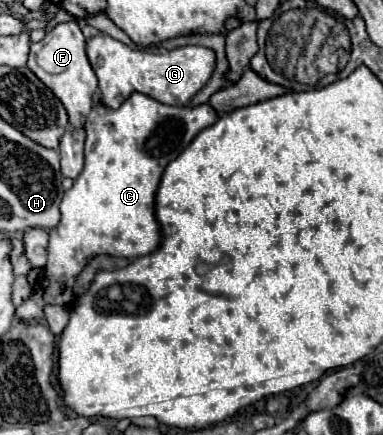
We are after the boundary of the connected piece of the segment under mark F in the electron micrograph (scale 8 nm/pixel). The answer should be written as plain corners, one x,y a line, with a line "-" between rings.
77,19
57,23
39,43
31,43
27,67
61,99
69,113
71,127
83,127
83,119
93,107
93,93
97,89
97,75
87,59
87,39
81,33

